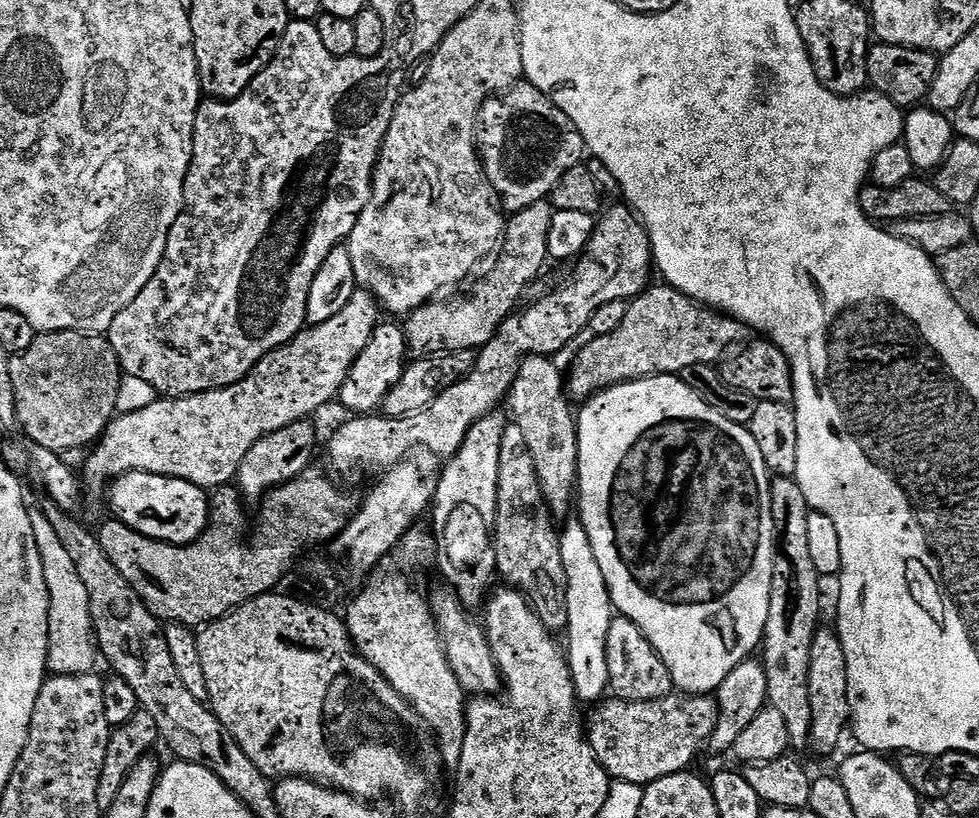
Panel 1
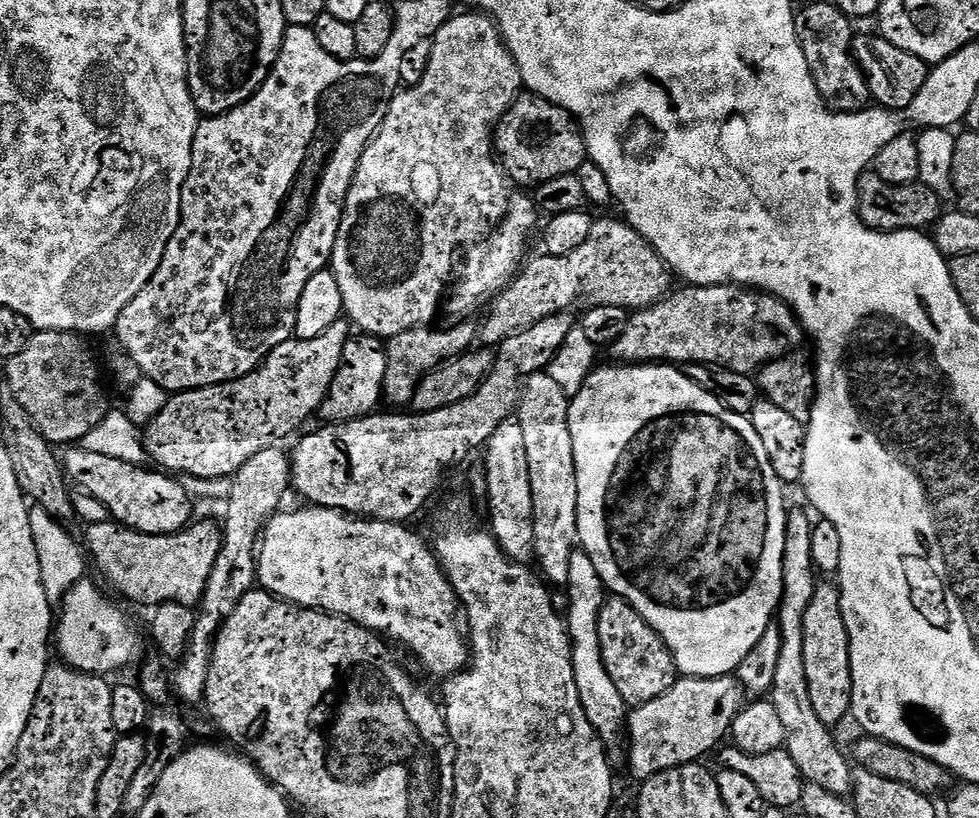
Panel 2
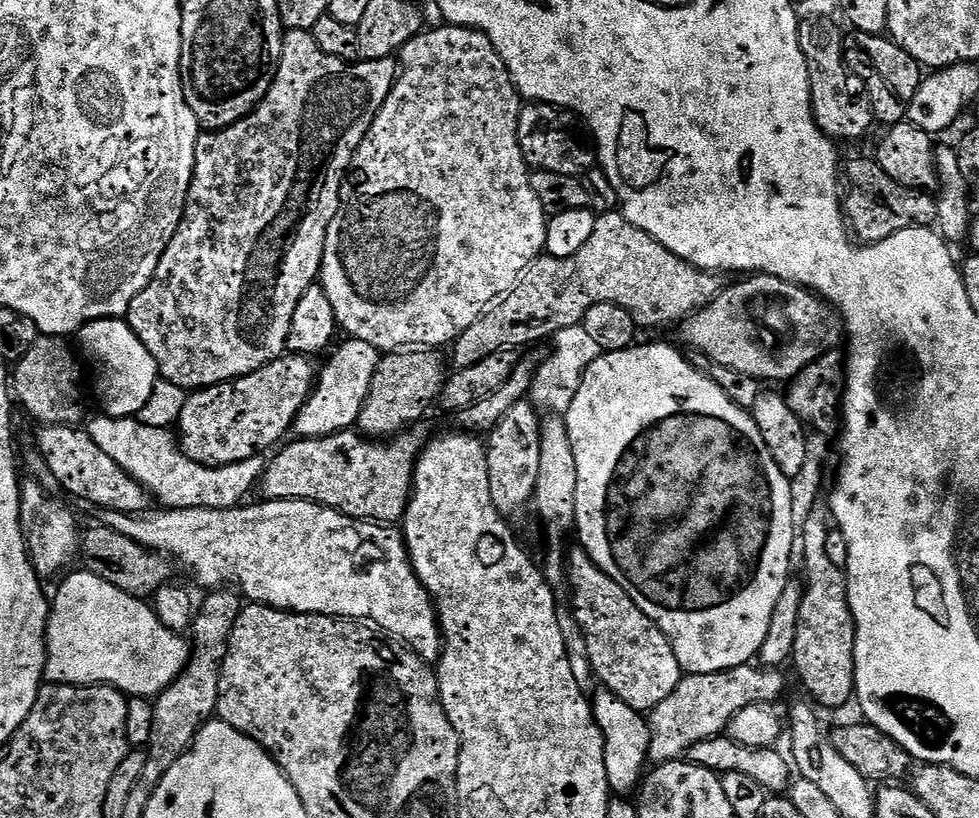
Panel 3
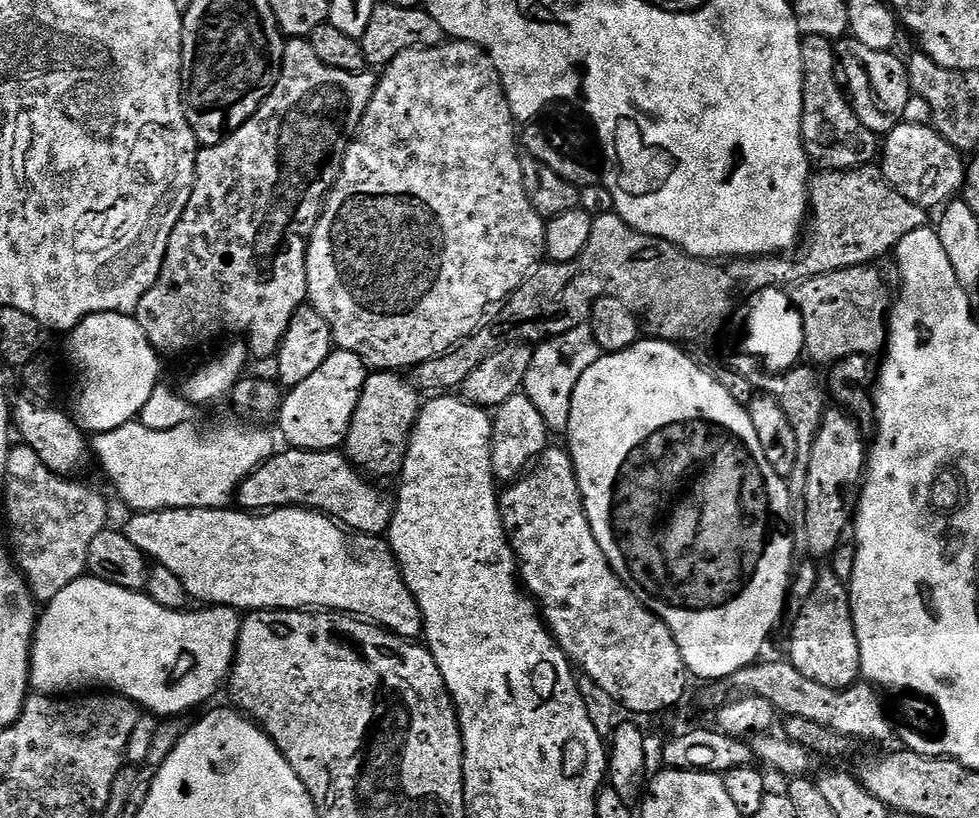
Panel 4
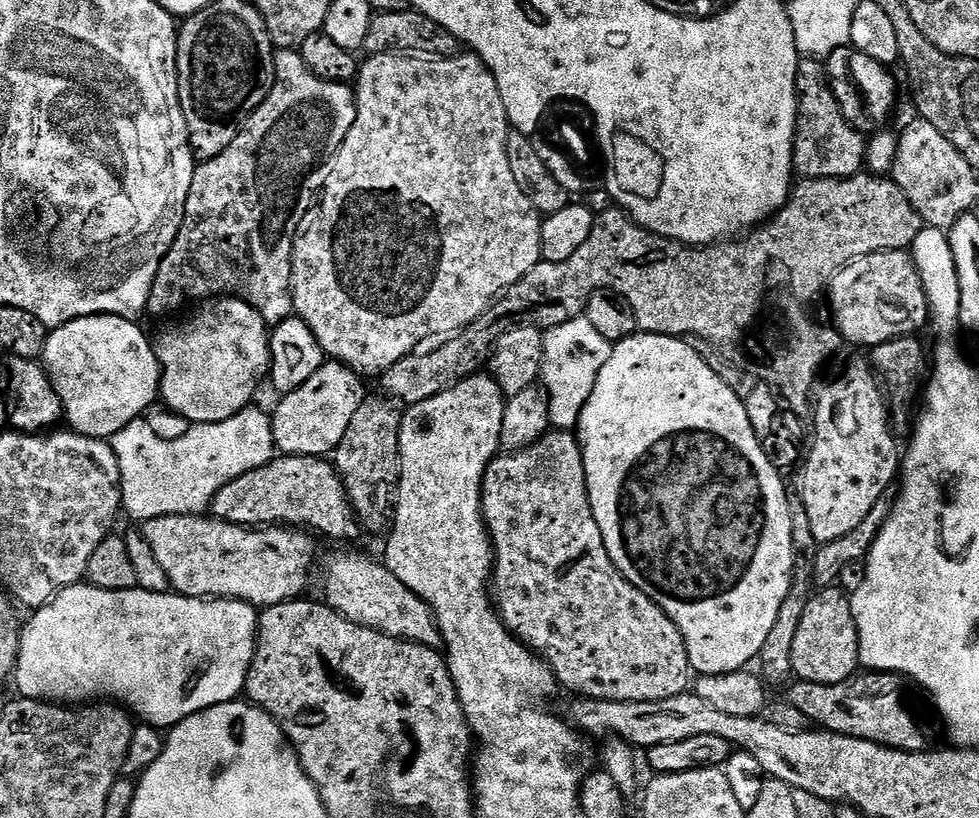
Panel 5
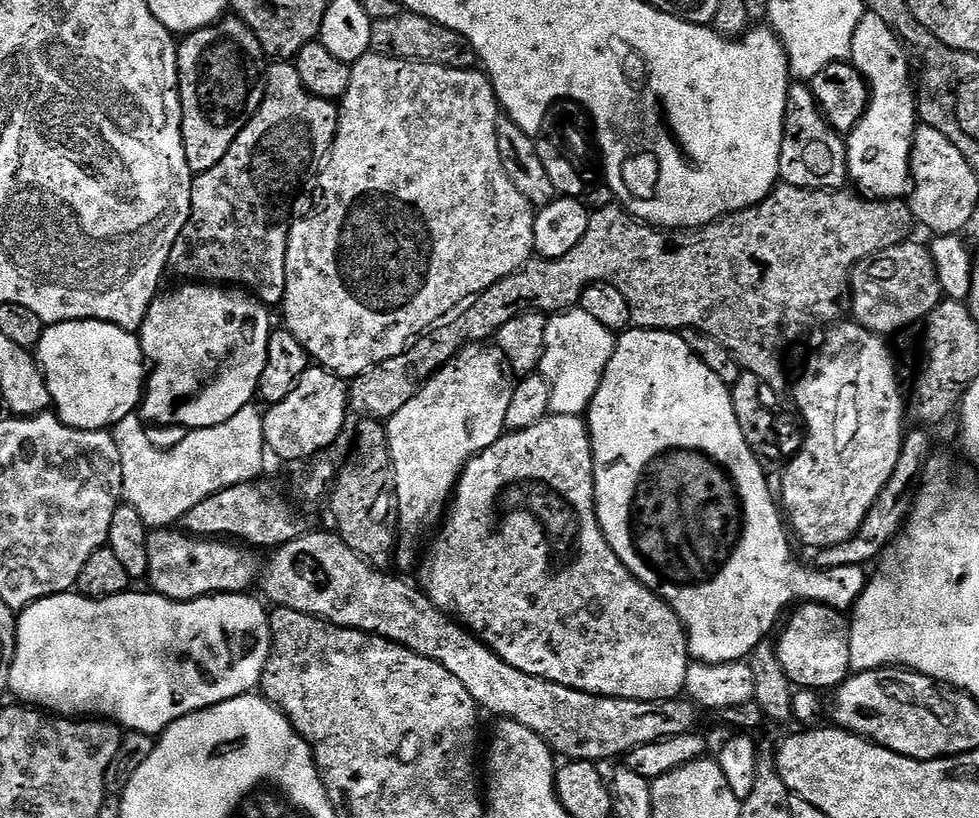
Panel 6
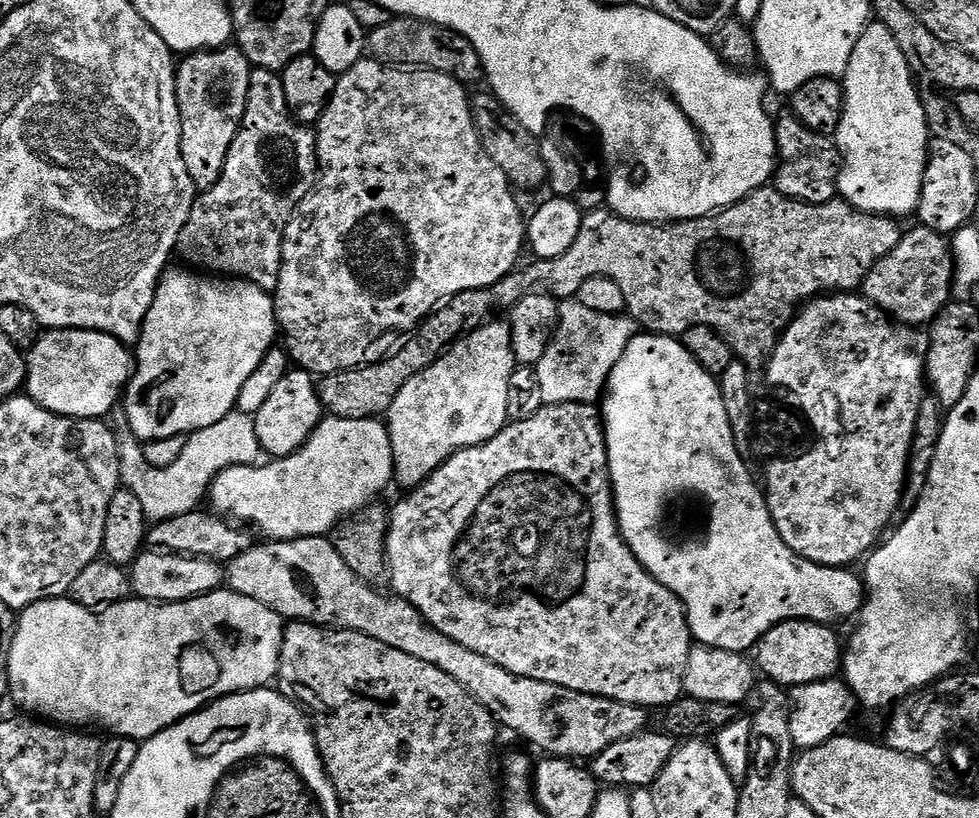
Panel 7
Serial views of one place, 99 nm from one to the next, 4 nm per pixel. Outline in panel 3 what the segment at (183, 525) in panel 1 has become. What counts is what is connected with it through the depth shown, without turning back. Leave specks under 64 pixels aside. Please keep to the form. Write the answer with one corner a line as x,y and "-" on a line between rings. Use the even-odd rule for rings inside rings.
50,424
39,429
36,436
36,448
48,467
48,472
69,492
88,504
93,504
96,510
118,510
131,516
149,511
150,493
134,478
128,476
127,471
118,466
110,455
106,454
94,442
87,431
79,427
58,426

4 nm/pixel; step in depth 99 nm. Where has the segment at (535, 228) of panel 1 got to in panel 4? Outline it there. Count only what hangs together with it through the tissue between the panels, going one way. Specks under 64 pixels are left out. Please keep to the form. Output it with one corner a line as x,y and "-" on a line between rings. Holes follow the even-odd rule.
396,370
373,371
362,390
362,398
358,398
354,418
350,418
346,455
361,473
369,477
396,478
404,468
408,440
422,407
421,389
404,376
407,375

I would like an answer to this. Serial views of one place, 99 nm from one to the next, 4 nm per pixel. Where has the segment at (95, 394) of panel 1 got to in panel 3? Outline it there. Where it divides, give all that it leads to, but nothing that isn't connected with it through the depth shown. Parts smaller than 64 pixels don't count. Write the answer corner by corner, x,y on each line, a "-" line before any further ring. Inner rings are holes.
42,334
41,336
39,336
39,338
36,339
36,341
34,342
34,346
30,346
29,352
27,352
24,357
21,358
21,360
15,361
14,371
10,376
10,384
14,389
15,399
18,401
19,407
21,404
21,406
24,407
25,410
28,411
29,414
37,420
37,425
47,426
50,424
57,424
58,426
66,426
67,428
70,428
73,426
80,426
85,423
86,417
84,418
84,388
82,385
80,385
80,364
78,361
76,361
77,353
74,351
74,348
74,353
72,353
72,348
70,345
68,345
68,343
69,341
65,339
65,337
45,336

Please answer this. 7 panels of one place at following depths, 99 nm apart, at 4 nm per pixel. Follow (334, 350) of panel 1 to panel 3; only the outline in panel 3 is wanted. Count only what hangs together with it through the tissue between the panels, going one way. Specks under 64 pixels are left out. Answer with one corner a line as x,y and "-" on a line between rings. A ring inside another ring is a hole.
285,354
262,366
254,374
246,374
241,380
231,380
225,384
215,384
193,391
186,406
182,406
182,414
178,421
178,443
186,458
205,464
207,468
221,468
267,453
267,448
275,449
281,443
279,440
287,432
293,431
296,415
312,395
312,389
316,387
318,368
312,363
307,356

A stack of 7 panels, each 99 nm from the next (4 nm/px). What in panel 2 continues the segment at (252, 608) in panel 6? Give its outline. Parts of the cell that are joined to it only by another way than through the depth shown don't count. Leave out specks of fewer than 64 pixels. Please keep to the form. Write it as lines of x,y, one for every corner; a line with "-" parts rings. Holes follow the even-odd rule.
88,583
75,584
59,609
58,623
54,628
54,644
60,647
59,659
79,672
109,674
119,668
128,668
140,656
136,636
127,618

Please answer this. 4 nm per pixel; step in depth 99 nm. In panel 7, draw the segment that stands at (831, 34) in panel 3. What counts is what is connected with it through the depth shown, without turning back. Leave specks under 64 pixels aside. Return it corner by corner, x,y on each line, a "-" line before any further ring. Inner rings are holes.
791,114
776,116
776,155
778,163
774,173
774,187
777,192
791,200
807,204
825,204
837,199
836,180
840,177
840,149
829,137
818,134

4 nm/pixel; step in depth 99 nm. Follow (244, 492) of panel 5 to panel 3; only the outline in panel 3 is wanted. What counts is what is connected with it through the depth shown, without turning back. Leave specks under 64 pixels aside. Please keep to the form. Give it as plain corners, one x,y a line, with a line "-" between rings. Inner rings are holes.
413,427
387,442
365,438
356,430
317,440
293,439
289,448
281,447
275,453
277,456
267,461
258,484
259,491
264,491
264,500
309,500
323,508
338,510
357,522
399,525
412,496
416,459
424,451
426,443
422,429

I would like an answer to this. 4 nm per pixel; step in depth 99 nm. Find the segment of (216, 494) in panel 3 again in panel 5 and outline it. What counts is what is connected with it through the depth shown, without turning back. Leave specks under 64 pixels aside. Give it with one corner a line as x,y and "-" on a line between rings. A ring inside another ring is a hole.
249,406
236,416
226,418
226,422
197,424
189,427
182,438
166,440
158,437
148,424
147,419
132,420
109,439
109,444
118,458
120,476
120,497
123,511
143,522
150,518
164,516
191,516
200,514
211,505
214,494
222,490
234,478
242,478
250,470
266,467
277,451
272,433
272,417
266,411

